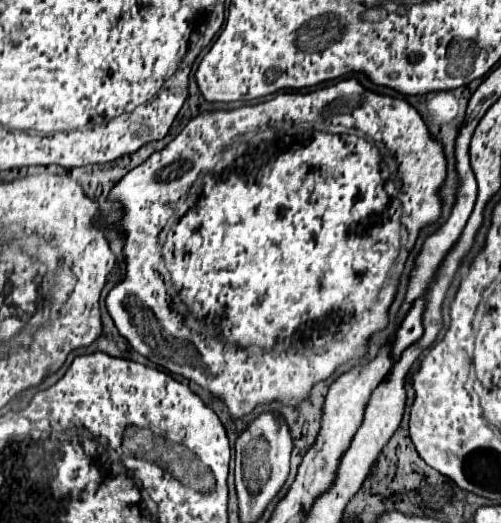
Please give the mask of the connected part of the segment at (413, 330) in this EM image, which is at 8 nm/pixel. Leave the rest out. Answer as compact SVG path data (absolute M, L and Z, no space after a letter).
M418 298L396 334L396 342L392 346L394 360L400 358L404 348L408 348L412 342L420 340L420 336L422 336L422 312L424 312L424 298Z

